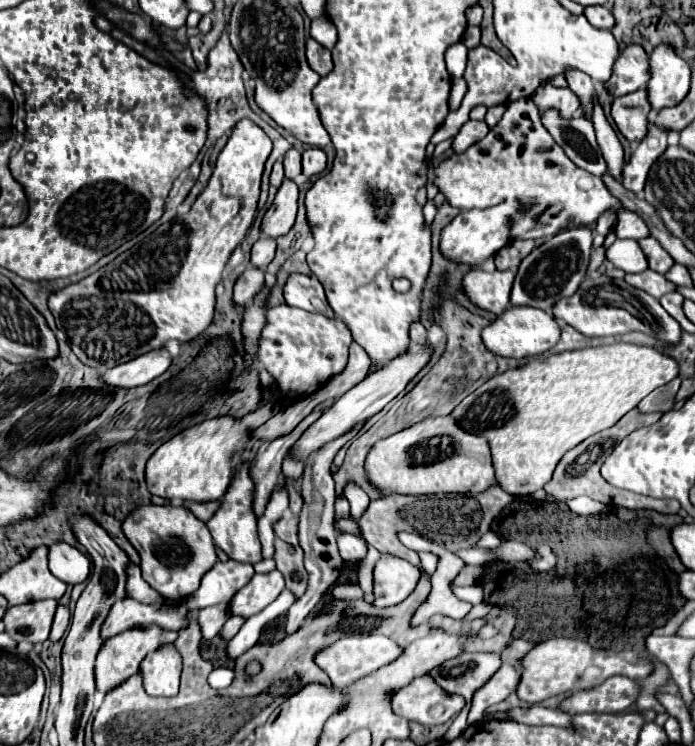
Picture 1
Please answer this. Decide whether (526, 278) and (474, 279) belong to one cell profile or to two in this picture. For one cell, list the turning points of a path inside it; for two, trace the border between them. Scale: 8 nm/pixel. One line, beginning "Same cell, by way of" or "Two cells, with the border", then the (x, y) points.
Two cells, with the border (510, 305), (511, 290), (515, 279), (515, 275)

